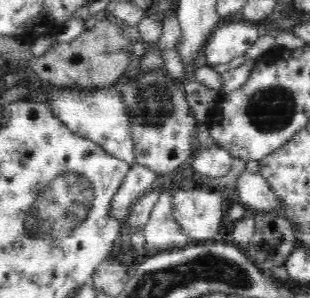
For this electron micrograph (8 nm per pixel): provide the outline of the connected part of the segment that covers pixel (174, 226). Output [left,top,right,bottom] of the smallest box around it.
[143,190,191,251]

